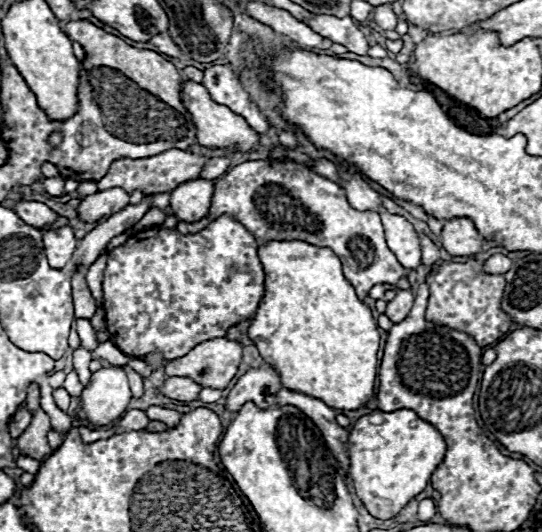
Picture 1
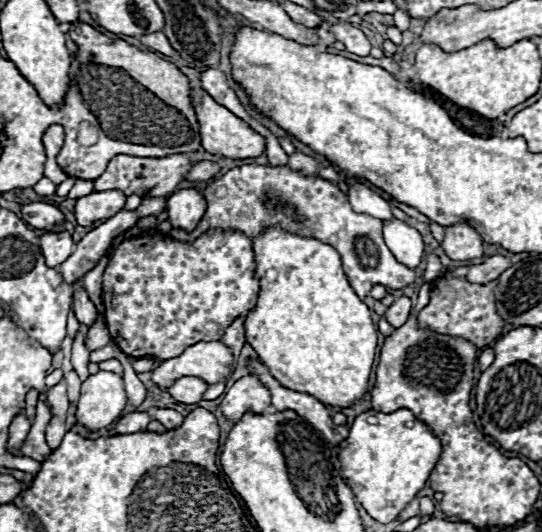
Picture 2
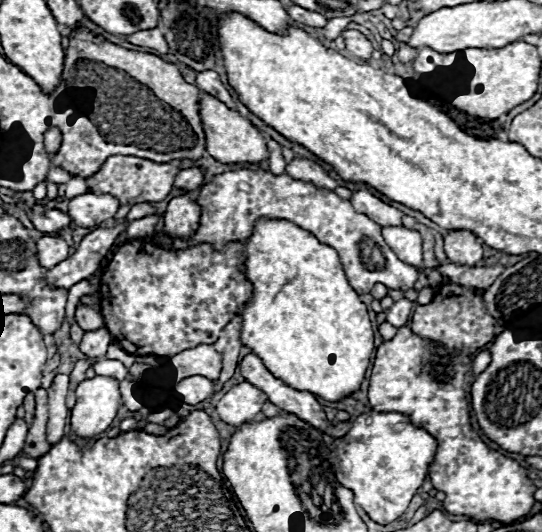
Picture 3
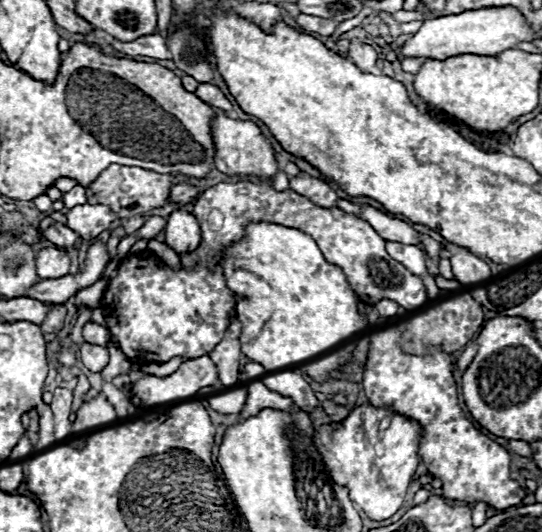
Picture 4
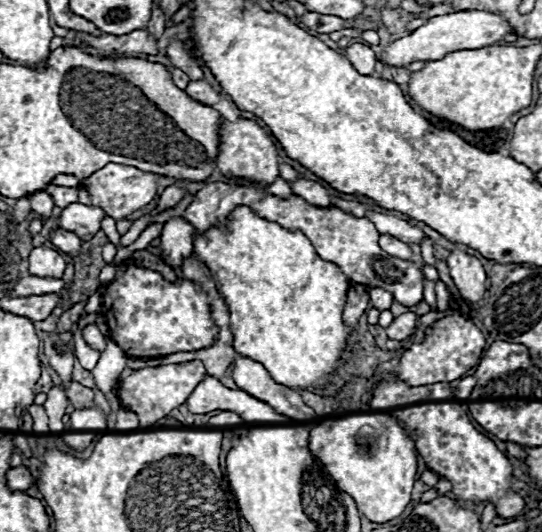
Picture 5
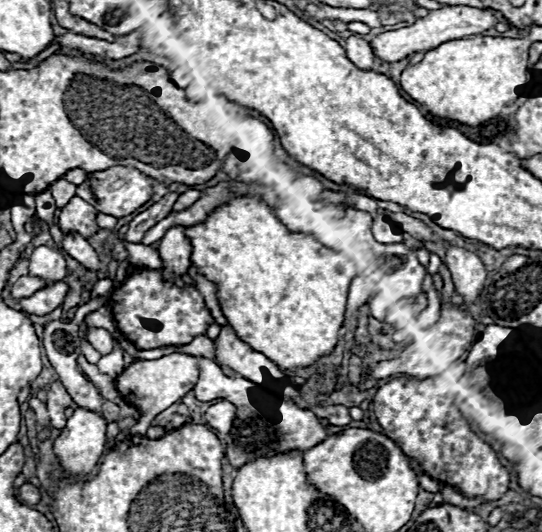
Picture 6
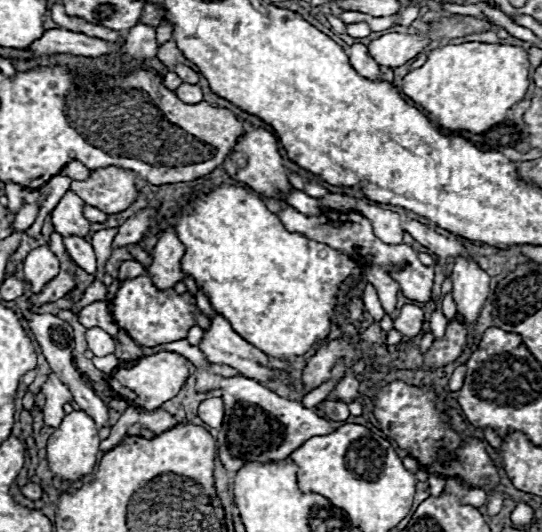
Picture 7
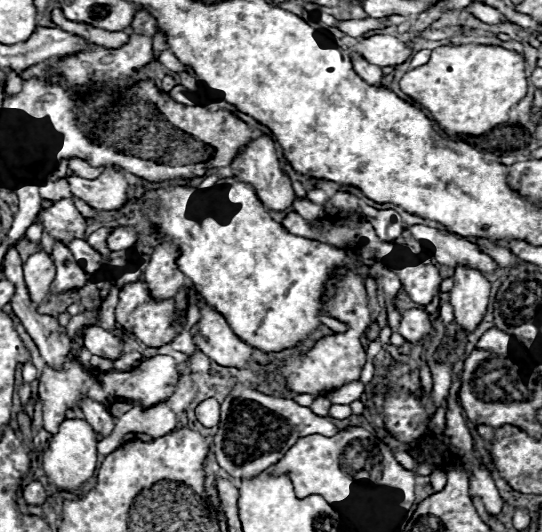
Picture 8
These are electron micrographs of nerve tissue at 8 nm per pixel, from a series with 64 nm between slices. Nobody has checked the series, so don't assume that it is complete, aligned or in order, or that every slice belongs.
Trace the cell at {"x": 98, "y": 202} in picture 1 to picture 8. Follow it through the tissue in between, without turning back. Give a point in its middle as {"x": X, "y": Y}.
{"x": 63, "y": 221}

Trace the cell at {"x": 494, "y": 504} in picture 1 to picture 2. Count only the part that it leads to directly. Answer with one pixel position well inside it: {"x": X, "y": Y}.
{"x": 432, "y": 374}

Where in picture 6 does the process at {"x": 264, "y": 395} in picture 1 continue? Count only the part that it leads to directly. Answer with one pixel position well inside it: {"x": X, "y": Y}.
{"x": 221, "y": 416}

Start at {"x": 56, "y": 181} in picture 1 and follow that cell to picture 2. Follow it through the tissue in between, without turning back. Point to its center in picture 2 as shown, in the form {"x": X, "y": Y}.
{"x": 46, "y": 189}

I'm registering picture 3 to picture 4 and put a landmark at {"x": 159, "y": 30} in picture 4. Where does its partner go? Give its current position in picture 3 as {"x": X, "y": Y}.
{"x": 155, "y": 21}

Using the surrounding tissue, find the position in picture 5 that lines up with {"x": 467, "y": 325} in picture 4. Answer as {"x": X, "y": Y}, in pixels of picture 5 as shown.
{"x": 473, "y": 352}

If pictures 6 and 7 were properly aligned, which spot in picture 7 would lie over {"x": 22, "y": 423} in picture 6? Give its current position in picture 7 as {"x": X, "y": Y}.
{"x": 19, "y": 419}

